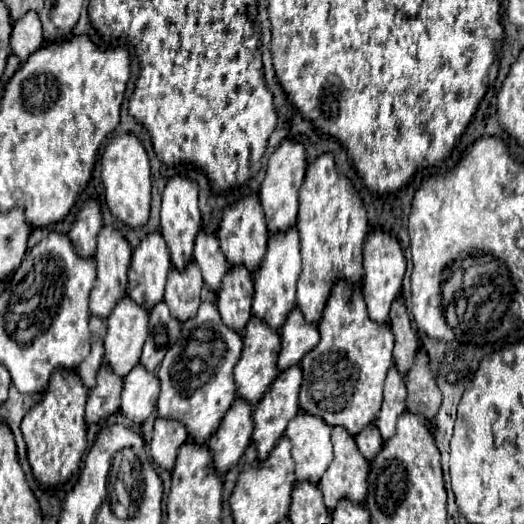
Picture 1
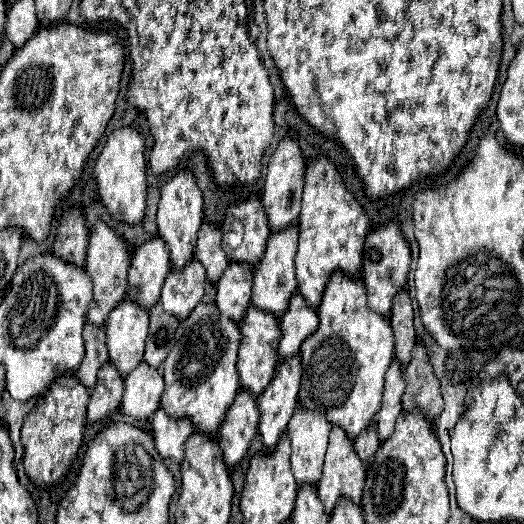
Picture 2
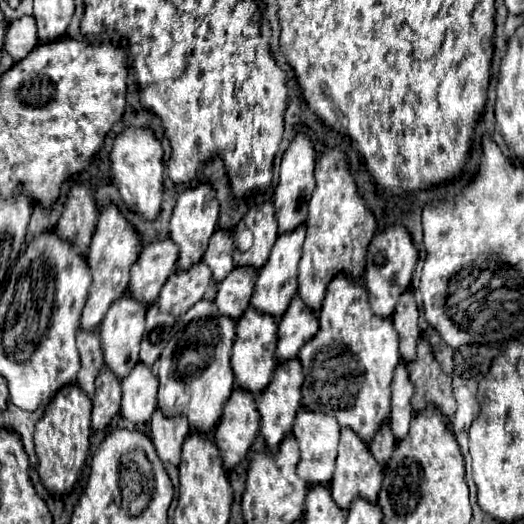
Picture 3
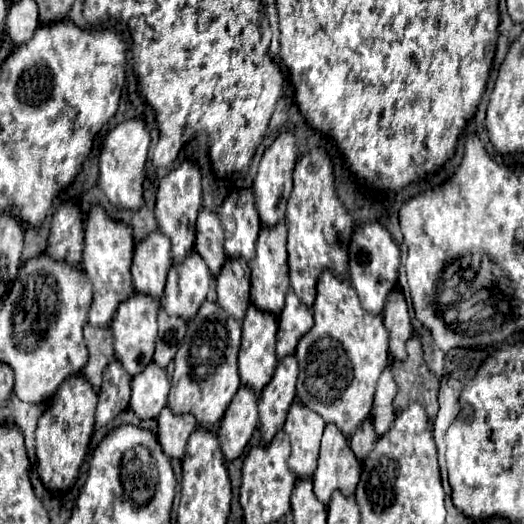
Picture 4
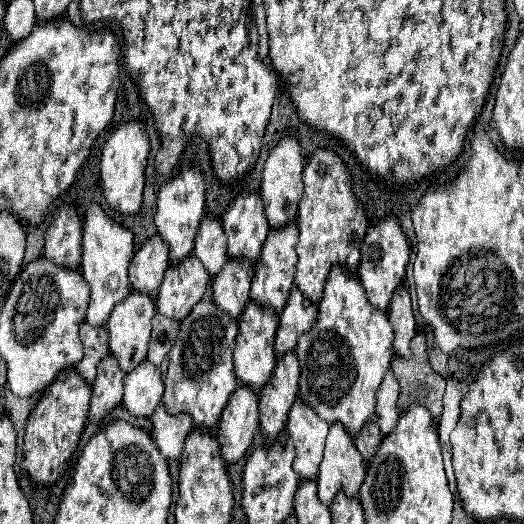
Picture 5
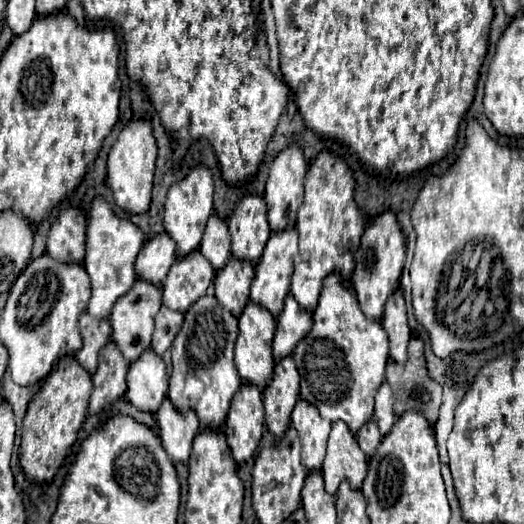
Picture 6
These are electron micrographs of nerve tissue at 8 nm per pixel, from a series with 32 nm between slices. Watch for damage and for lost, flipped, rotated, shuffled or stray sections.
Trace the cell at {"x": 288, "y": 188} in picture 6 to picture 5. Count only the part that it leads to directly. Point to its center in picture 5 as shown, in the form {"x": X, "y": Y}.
{"x": 282, "y": 188}

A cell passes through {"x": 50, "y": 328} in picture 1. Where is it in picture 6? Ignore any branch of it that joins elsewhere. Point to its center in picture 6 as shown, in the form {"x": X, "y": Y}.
{"x": 39, "y": 323}

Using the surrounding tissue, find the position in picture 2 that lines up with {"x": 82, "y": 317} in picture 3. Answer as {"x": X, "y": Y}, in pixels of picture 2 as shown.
{"x": 88, "y": 312}

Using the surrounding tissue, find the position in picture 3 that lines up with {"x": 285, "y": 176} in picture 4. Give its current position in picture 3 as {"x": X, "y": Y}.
{"x": 306, "y": 177}

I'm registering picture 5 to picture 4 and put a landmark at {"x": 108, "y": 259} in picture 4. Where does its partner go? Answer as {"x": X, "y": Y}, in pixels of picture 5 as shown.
{"x": 107, "y": 262}

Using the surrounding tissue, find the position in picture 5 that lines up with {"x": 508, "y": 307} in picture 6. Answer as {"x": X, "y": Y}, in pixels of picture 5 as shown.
{"x": 511, "y": 306}

